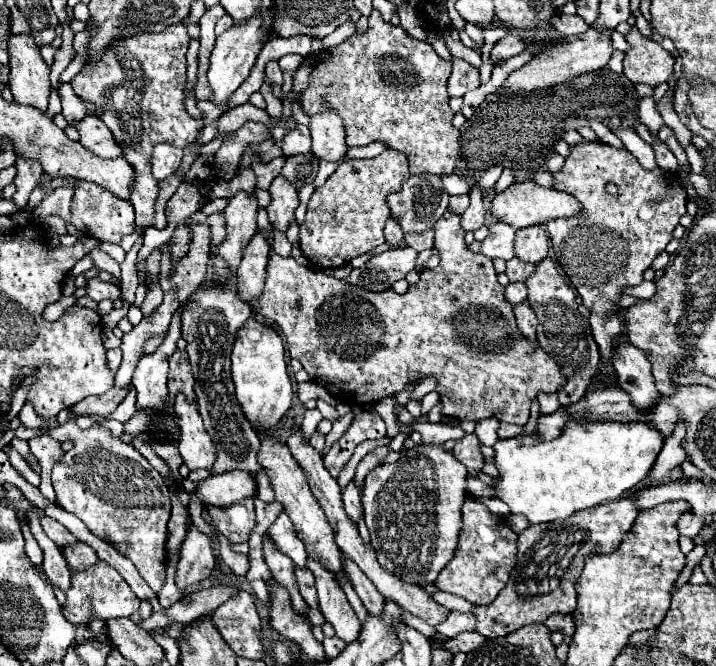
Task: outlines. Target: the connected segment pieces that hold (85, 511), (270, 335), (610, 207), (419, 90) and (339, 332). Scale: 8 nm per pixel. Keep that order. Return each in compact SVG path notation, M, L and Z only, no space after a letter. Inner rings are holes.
M66 421L56 429L48 429L48 435L56 441L74 441L74 449L52 469L58 505L76 515L96 537L108 537L134 563L150 589L158 593L166 577L166 523L170 519L170 493L160 473L132 445L114 437L100 423L80 431L76 421Z
M252 317L246 319L244 327L240 327L236 335L232 349L232 379L236 385L236 399L242 405L244 415L254 425L254 429L274 429L284 417L284 413L290 409L292 383L286 371L282 339L272 327Z
M582 141L578 145L570 147L570 155L564 161L562 171L552 173L554 177L554 189L564 191L572 197L576 197L582 205L580 215L574 219L550 219L546 223L546 233L550 237L554 255L558 263L562 265L564 273L568 275L570 283L582 297L582 303L590 309L590 325L592 325L592 335L600 347L600 355L604 363L610 367L612 365L612 353L616 349L616 343L620 343L622 337L622 313L612 313L614 303L622 297L622 289L630 285L640 285L644 281L644 271L652 265L652 261L664 251L664 247L672 239L672 231L678 225L680 217L686 213L686 189L680 177L672 171L656 169L648 171L640 167L638 159L624 151L616 149L612 145L606 145L602 141ZM606 183L614 183L618 187L618 195L610 195L606 191Z
M378 11L370 15L370 27L364 35L354 33L342 45L310 55L294 71L294 91L302 99L306 115L316 115L328 109L336 109L346 127L348 147L364 147L374 141L386 143L388 149L396 149L408 157L410 173L452 173L460 151L460 131L452 125L454 111L450 109L447 81L450 77L450 61L438 57L428 41L410 37L402 27L384 23Z
M446 211L446 215L436 223L436 237L434 239L436 239L434 247L440 253L440 265L436 269L424 269L420 273L420 281L416 285L410 285L404 295L398 295L392 289L382 291L382 293L364 291L362 287L356 287L356 285L350 285L346 281L334 279L330 275L324 275L322 271L312 271L312 269L296 263L292 257L280 257L276 251L272 251L270 259L268 259L264 291L262 291L260 299L256 299L256 303L250 303L252 311L262 315L262 317L272 317L280 325L282 333L286 335L286 341L288 341L290 357L298 359L302 363L302 367L308 371L308 375L312 377L312 381L322 385L328 393L332 393L342 403L374 405L384 397L390 397L390 395L396 395L396 393L404 391L408 387L408 383L412 383L416 379L434 377L436 383L438 383L434 391L440 395L438 403L442 405L440 415L446 415L446 417L456 419L456 421L468 419L468 421L474 421L474 423L478 423L482 419L498 419L498 421L506 421L506 423L514 423L514 425L524 427L528 423L528 417L530 417L530 401L540 391L546 391L546 393L554 391L556 393L564 385L564 375L556 367L556 361L538 343L528 343L528 339L524 339L524 333L516 325L512 305L504 297L504 287L496 279L496 271L492 267L492 261L488 257L484 257L484 255L472 253L468 249L468 245L464 243L464 229L460 227L460 215L454 215L452 211Z

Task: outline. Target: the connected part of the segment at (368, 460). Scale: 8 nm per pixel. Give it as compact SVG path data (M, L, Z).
M386 445L376 447L374 451L370 451L370 453L360 461L360 465L358 465L358 469L356 469L356 477L354 477L358 487L364 483L364 477L366 477L366 475L368 475L368 473L370 473L370 471L388 455L388 451L390 451L390 449L388 449Z

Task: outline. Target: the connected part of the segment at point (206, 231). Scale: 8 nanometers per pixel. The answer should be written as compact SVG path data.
M202 211L190 217L192 235L194 235L190 243L190 251L184 259L174 263L174 269L172 269L172 259L168 253L168 243L162 245L160 287L162 291L176 289L176 295L182 303L196 291L196 287L204 279L204 269L208 261L208 243L210 243L210 227L204 223L204 219L206 215Z

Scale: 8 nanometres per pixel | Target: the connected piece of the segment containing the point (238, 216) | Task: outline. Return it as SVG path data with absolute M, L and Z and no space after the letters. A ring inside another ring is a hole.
M238 191L226 211L226 231L228 237L222 245L214 247L214 253L220 255L222 259L226 259L232 267L232 271L236 271L236 267L242 261L242 249L246 247L246 243L252 239L252 235L258 231L256 229L256 217L258 217L258 201L254 191L246 193L246 191Z

